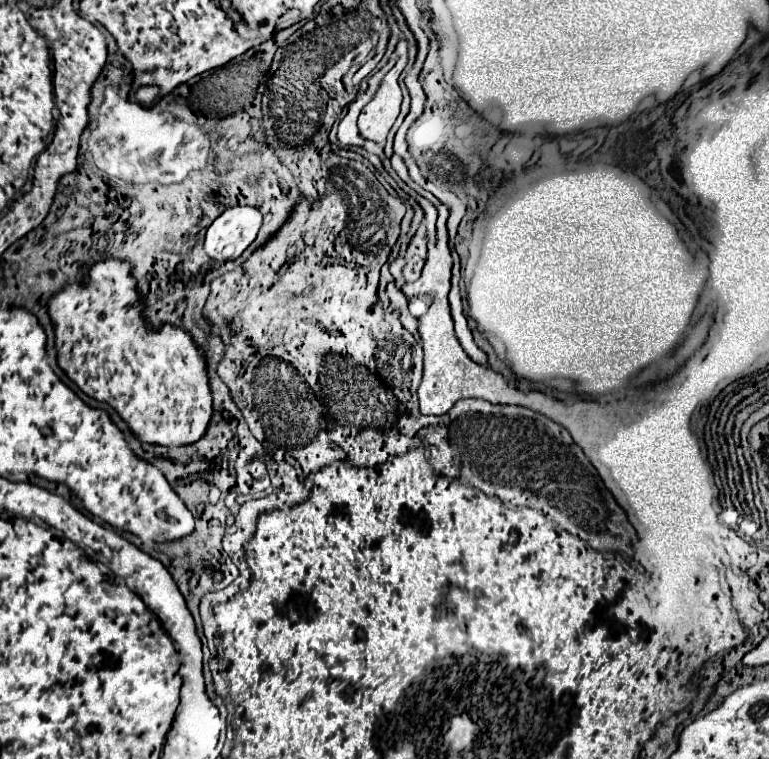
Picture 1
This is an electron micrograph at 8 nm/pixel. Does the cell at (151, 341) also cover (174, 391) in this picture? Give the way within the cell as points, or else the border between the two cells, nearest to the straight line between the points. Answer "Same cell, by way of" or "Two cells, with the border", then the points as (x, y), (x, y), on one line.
Same cell, by way of (170, 377)

